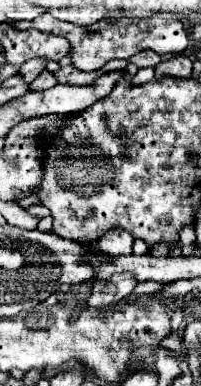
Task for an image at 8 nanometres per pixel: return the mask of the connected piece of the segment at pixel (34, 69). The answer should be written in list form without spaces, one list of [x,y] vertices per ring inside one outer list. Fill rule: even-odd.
[[[31,59],[31,61],[27,61],[27,63],[23,63],[23,65],[21,65],[19,75],[27,77],[27,85],[31,85],[31,83],[33,83],[33,79],[43,71],[45,63],[47,63],[47,61],[43,61],[43,59]]]

